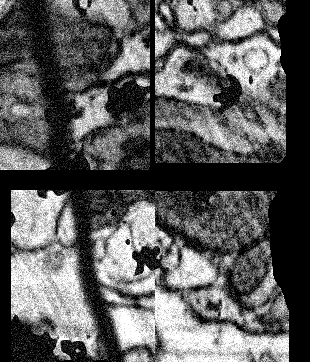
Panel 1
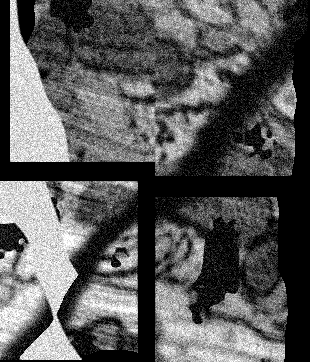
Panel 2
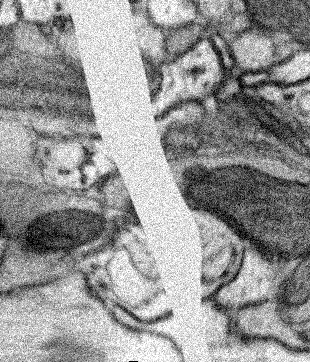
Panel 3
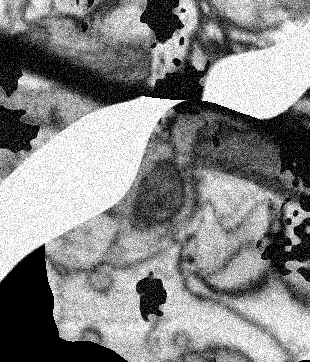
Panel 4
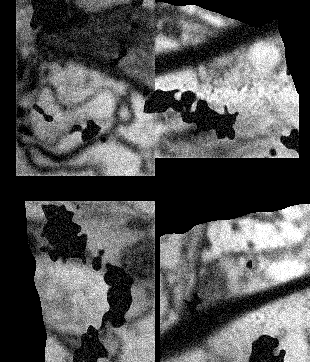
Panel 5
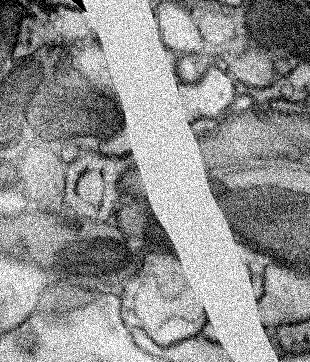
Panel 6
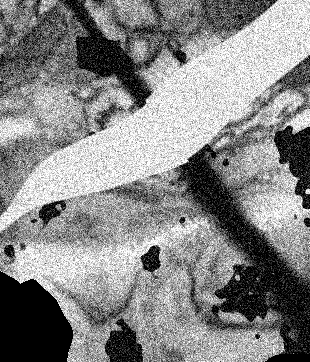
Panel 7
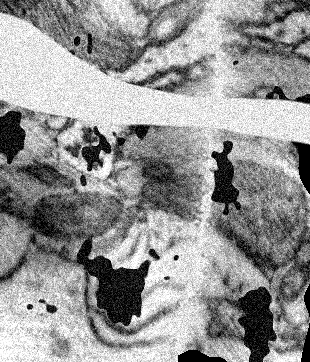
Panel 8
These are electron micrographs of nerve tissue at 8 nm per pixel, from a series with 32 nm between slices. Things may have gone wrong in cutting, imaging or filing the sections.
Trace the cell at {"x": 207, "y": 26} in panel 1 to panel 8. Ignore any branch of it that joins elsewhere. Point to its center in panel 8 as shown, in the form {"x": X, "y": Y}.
{"x": 242, "y": 3}

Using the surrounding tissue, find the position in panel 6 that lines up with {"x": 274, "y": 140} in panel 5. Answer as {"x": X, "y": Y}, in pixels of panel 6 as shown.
{"x": 293, "y": 164}

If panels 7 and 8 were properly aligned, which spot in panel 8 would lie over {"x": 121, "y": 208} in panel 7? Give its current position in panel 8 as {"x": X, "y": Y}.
{"x": 35, "y": 190}

